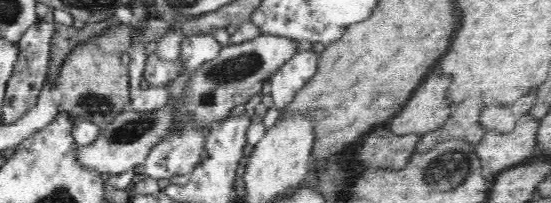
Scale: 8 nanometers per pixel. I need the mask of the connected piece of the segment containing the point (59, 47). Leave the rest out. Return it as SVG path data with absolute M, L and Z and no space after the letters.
M115 17L109 21L85 23L82 28L55 23L55 34L51 38L48 82L55 83L57 81L62 63L65 62L65 58L69 56L75 46L79 46L81 42L85 42L93 36L105 34L111 26L117 26L117 24L120 24L120 22Z

